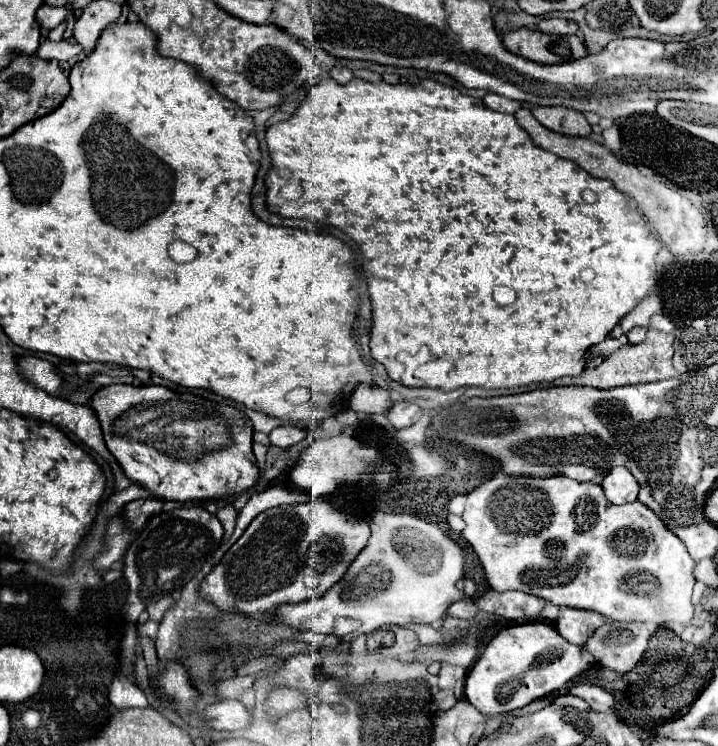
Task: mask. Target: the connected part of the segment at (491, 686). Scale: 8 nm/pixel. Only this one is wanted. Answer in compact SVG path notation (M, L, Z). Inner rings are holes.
M541 621L511 625L501 629L487 643L481 657L469 669L465 681L465 699L487 717L505 717L513 709L525 707L535 699L563 689L567 681L587 671L593 663L595 659L585 651L585 647L571 645L553 627ZM511 679L519 681L519 687L509 697L503 697L501 685Z

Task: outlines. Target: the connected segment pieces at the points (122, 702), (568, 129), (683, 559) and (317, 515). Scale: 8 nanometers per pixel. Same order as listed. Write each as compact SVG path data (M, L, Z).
M119 675L113 679L109 687L109 701L117 709L129 709L129 707L147 707L147 697L145 693L131 683L125 675Z
M535 107L533 109L535 119L557 133L563 135L577 135L577 137L587 137L591 133L591 125L583 117L583 113L573 111L573 109L563 109L563 107Z
M497 473L489 481L481 483L477 489L473 489L467 495L465 511L463 511L463 521L467 527L463 529L463 537L469 541L469 545L475 549L485 575L487 583L495 591L523 591L531 593L535 597L541 597L553 605L561 607L577 607L577 609L591 609L599 611L601 615L613 619L613 621L651 621L661 627L677 627L677 625L687 625L687 619L693 619L693 603L691 603L691 591L693 591L693 567L695 561L687 553L685 545L663 525L663 521L641 501L627 503L627 505L613 505L605 499L605 493L601 485L597 483L579 483L569 477L547 477L547 479L531 479L531 477L507 477L505 473Z
M329 501L295 503L267 509L251 521L239 541L231 545L231 549L223 555L221 563L203 579L203 597L207 601L213 601L219 609L237 611L259 621L263 613L273 611L281 603L299 603L325 595L345 575L353 559L367 545L369 535L371 529L365 519L353 517L337 509Z

